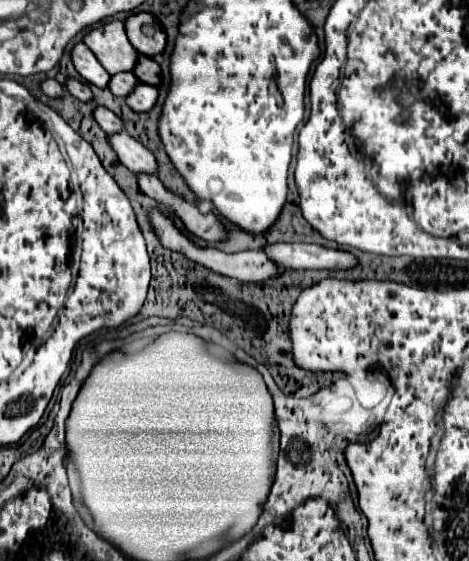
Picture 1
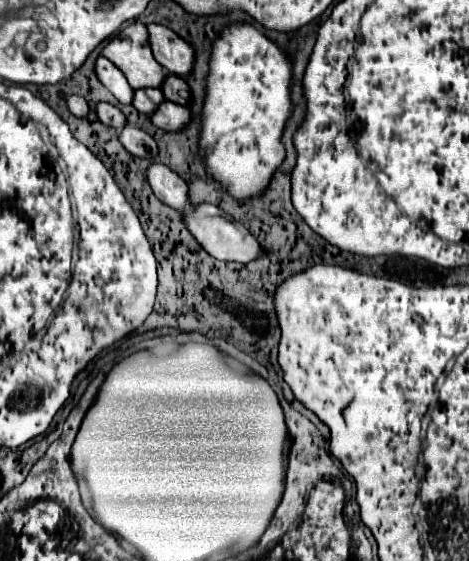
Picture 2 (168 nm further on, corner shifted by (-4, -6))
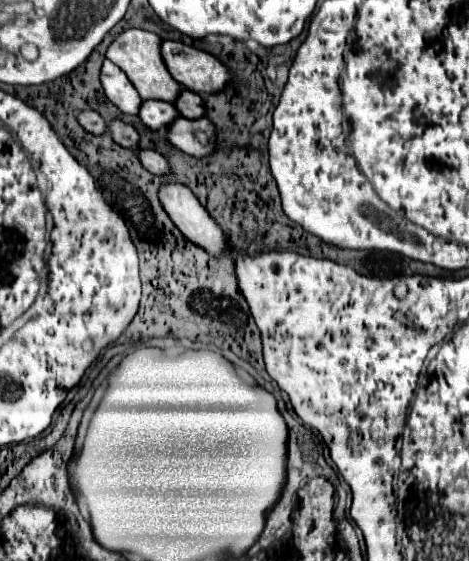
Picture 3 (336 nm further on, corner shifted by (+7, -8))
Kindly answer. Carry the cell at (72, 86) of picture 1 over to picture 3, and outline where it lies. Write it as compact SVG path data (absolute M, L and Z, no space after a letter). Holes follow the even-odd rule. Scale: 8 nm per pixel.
M110 121L108 131L110 131L112 139L122 147L138 147L138 143L140 143L138 131L124 121Z

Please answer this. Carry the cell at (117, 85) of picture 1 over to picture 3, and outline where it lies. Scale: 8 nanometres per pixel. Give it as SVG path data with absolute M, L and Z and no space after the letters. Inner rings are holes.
M144 101L142 107L140 107L138 117L152 131L164 131L164 129L168 129L170 121L174 121L176 117L180 117L180 113L176 113L176 107L172 103L164 103L164 101Z

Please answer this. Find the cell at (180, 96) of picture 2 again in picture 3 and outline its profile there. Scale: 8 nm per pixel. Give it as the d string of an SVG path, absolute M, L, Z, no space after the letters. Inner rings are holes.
M182 89L180 97L178 97L178 101L174 105L180 111L180 115L186 117L186 119L200 119L200 117L206 115L204 99L200 95L188 91L188 89Z

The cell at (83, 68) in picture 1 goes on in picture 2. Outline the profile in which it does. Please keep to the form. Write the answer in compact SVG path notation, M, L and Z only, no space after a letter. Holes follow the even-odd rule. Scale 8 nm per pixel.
M97 57L97 61L95 61L95 73L97 73L97 79L115 95L115 99L119 103L123 103L123 105L131 103L133 89L129 87L129 83L123 77L123 73L109 59Z

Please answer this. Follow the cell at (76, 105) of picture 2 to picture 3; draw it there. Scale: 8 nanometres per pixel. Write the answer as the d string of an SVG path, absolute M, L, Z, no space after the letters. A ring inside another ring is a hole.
M82 111L78 115L78 121L80 125L88 131L88 133L94 133L94 135L104 135L106 129L108 129L108 123L102 119L100 113L96 111Z

